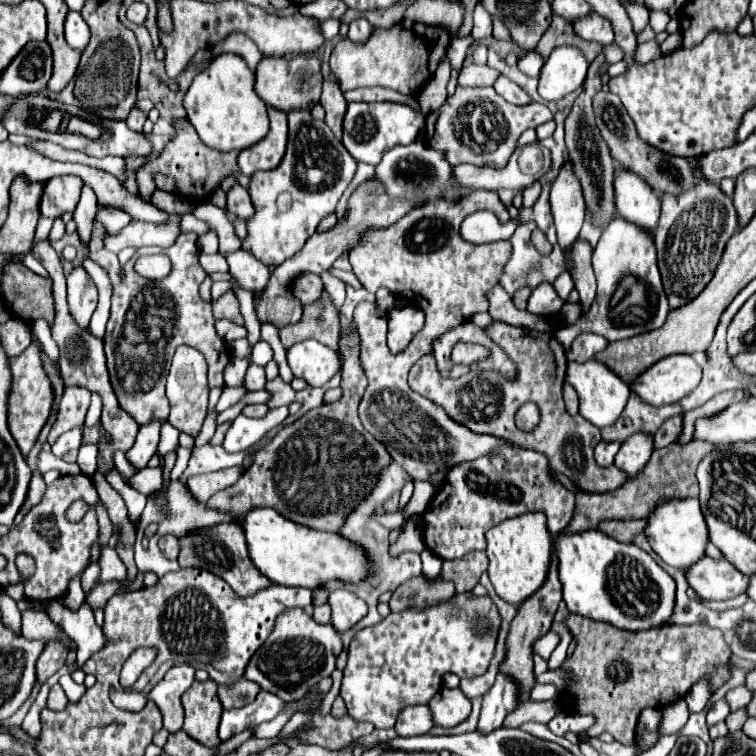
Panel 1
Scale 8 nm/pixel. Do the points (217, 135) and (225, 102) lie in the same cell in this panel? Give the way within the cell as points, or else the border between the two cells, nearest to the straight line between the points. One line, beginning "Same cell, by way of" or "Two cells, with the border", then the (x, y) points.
Same cell, by way of (220, 119)

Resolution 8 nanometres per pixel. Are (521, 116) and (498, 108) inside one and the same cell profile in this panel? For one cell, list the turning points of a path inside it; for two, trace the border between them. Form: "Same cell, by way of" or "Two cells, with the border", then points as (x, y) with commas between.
Same cell, by way of (507, 110)

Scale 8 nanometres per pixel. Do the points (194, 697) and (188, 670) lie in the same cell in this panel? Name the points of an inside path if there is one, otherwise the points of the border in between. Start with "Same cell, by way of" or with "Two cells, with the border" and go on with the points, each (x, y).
Two cells, with the border (182, 730), (183, 722), (185, 719), (185, 711), (181, 702), (181, 698), (182, 695), (194, 684), (195, 680)

